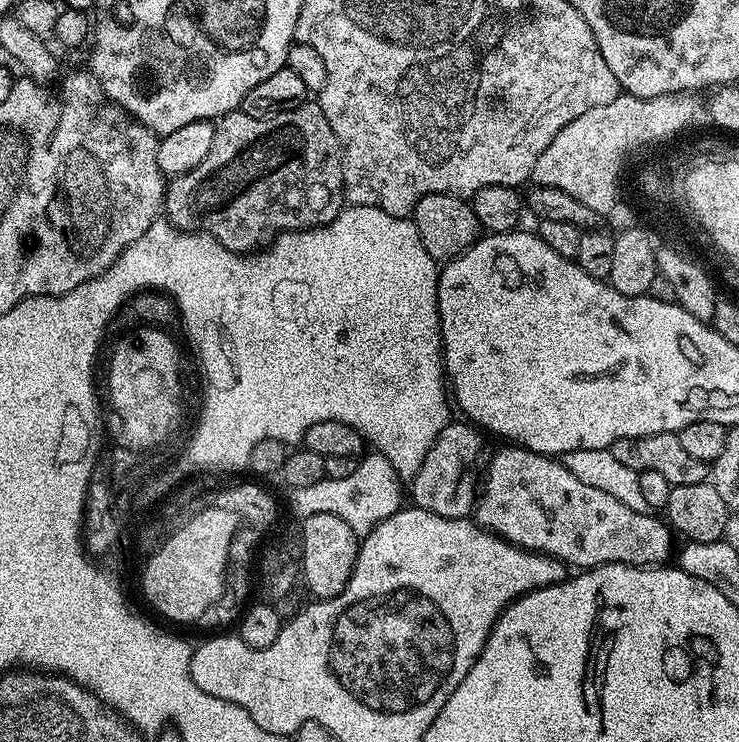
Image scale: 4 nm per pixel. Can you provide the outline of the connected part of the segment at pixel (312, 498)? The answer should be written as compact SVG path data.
M368 454L357 463L354 474L350 474L346 478L334 478L333 480L326 478L322 482L314 482L314 486L297 488L291 495L292 508L297 512L297 517L303 518L314 514L334 514L338 518L342 518L342 522L346 522L350 526L350 530L354 530L356 537L363 538L370 534L370 530L374 530L374 526L378 522L382 522L386 518L390 518L390 514L400 511L402 507L400 499L403 496L405 499L406 488L401 481L400 475L394 470L394 466L390 466L390 462L386 457L379 454Z

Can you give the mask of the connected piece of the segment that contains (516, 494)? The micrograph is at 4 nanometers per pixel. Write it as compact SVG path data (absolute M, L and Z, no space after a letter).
M500 446L488 460L488 469L484 472L484 485L478 488L474 505L474 520L481 528L493 532L506 542L527 552L540 552L544 556L553 556L565 566L576 570L596 568L600 564L633 564L635 568L660 566L672 552L674 533L663 519L655 520L648 512L630 510L622 506L618 498L597 490L595 486L586 486L586 482L574 478L570 470L559 459L546 456L542 452L531 452L519 446Z

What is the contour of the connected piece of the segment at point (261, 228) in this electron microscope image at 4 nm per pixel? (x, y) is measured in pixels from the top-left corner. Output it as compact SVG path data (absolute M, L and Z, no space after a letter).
M305 102L294 110L286 110L286 114L274 114L270 118L250 118L250 114L239 110L227 112L225 116L219 117L215 121L215 126L214 142L211 144L205 160L198 162L198 166L194 166L194 170L190 170L186 174L171 177L170 183L167 185L162 212L168 223L173 224L181 232L202 232L212 236L231 252L252 254L275 240L281 232L301 232L304 228L319 228L321 224L329 224L335 218L345 203L344 152L340 149L340 139L334 134L330 122L326 122L326 114L322 114L319 103Z

